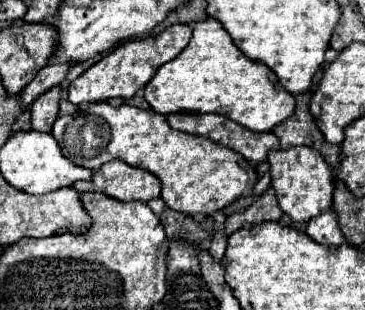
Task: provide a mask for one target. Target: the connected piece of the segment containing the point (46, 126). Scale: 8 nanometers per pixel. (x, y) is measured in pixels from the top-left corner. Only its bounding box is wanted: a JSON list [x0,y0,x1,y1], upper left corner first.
[31,86,61,132]

